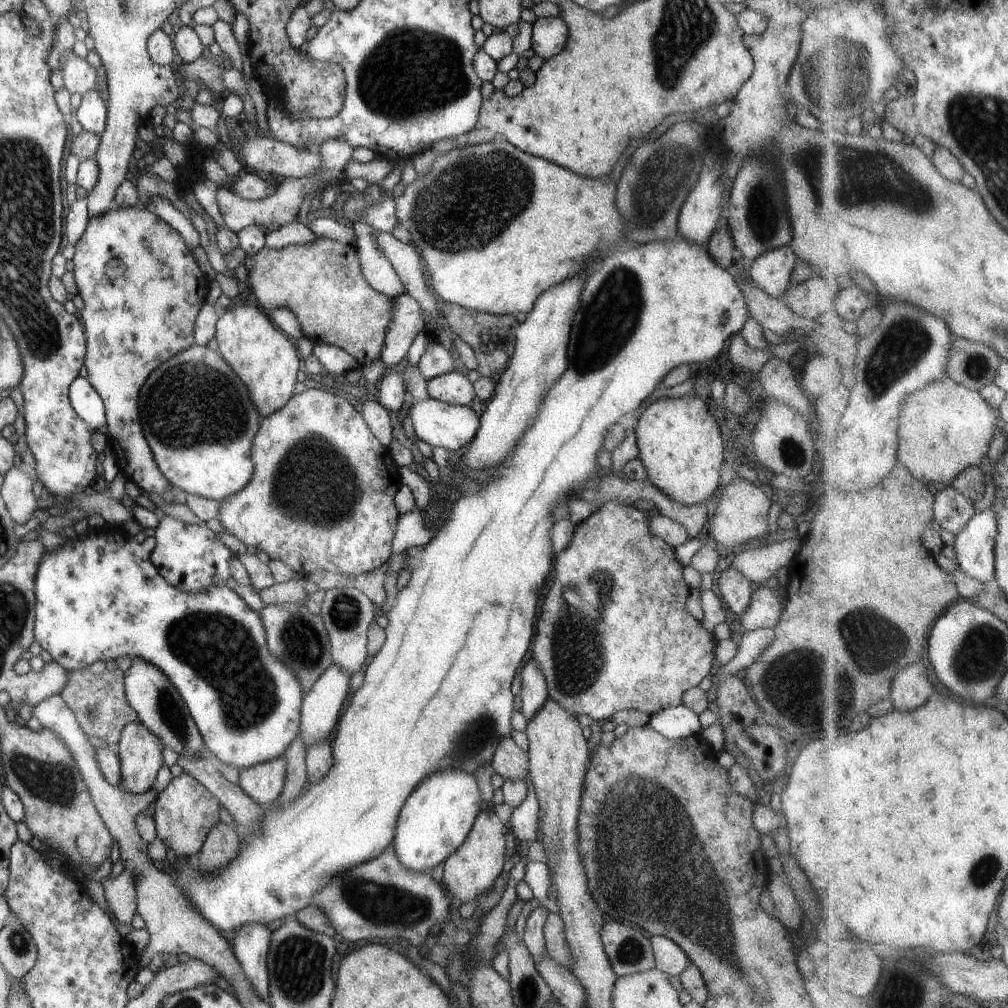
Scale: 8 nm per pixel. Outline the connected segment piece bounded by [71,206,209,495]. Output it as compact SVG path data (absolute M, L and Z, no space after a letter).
M117 207L115 209L109 209L101 216L91 217L88 220L85 232L81 235L81 238L74 244L74 255L72 261L74 264L73 274L76 284L76 291L82 300L83 308L80 310L79 316L81 317L81 324L83 334L86 340L86 351L84 354L84 366L86 368L86 379L90 382L90 385L97 391L97 394L101 397L104 406L104 417L106 420L106 440L109 442L110 449L116 458L116 465L119 470L126 476L129 481L134 482L138 488L142 491L153 492L153 494L161 495L163 492L167 492L171 484L161 474L158 466L153 460L151 449L145 437L143 436L141 425L138 419L137 401L138 392L142 387L143 382L146 381L149 373L159 366L162 362L165 362L169 357L175 356L178 352L185 350L194 343L192 335L194 320L201 308L201 305L205 300L205 293L207 292L208 280L205 278L205 274L199 270L199 266L193 259L191 248L186 245L183 237L174 229L171 228L164 220L157 218L152 212L149 212L146 208L137 207Z

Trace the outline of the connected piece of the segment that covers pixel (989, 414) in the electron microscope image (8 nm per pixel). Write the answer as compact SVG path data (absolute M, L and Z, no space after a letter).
M949 376L911 393L903 403L900 414L898 426L899 463L905 465L911 474L915 475L915 478L923 482L930 482L938 487L951 485L958 474L961 474L966 468L971 465L979 467L981 460L989 452L991 440L996 436L995 434L1002 424L999 416L997 416L997 411L993 412L993 407L991 407L990 403L982 397L980 391L969 390Z

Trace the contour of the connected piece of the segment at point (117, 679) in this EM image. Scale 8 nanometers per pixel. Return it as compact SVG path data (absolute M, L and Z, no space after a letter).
M85 669L69 672L67 686L59 692L67 708L75 715L85 736L95 736L105 743L118 743L121 729L127 723L139 722L137 713L128 705L124 693L124 673L120 669L93 674Z

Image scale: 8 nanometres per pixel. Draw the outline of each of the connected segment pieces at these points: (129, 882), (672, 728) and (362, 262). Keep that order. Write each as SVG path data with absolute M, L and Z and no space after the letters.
M123 869L117 878L105 877L100 883L104 889L106 908L114 916L113 921L129 924L136 914L134 875Z
M681 704L663 707L650 714L647 724L668 739L687 738L689 735L699 735L702 731L697 715Z
M357 221L352 224L356 240L356 253L360 272L365 282L377 292L392 299L404 292L402 282L392 264L377 246L375 235L379 232L370 224Z

